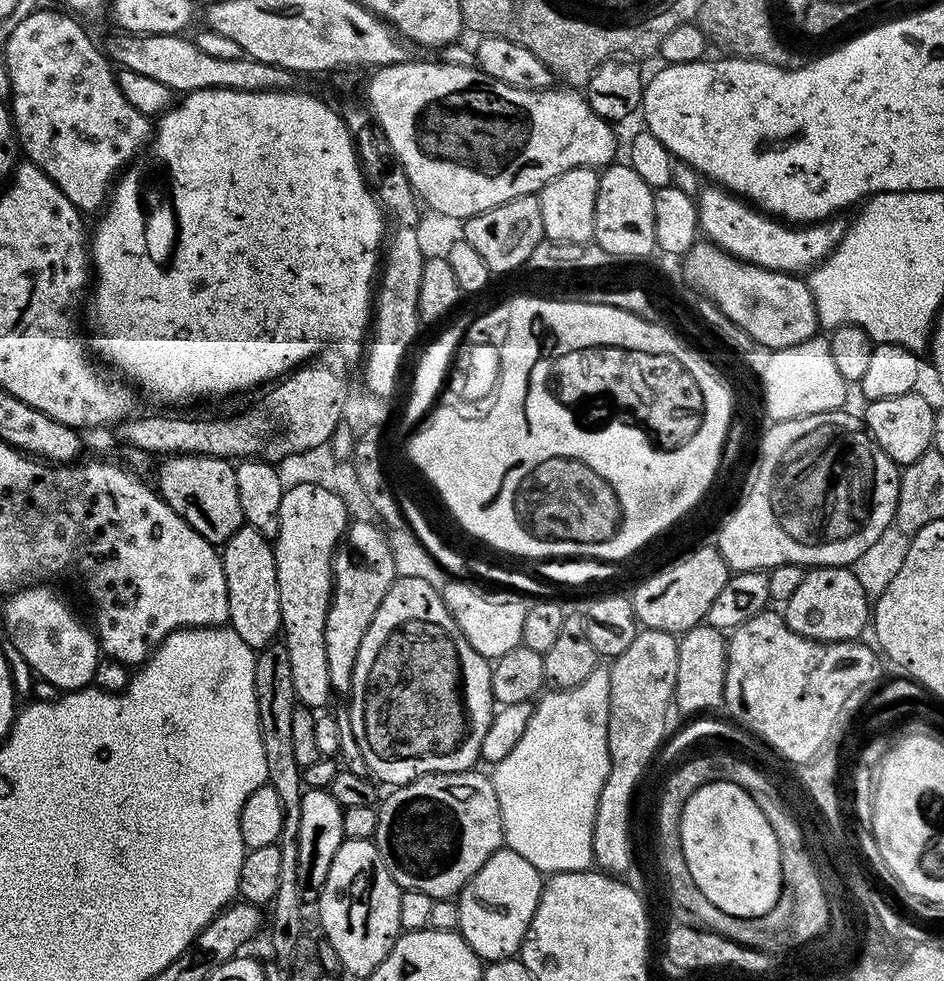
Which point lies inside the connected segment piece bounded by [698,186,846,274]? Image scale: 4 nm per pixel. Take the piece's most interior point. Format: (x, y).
(735, 225)

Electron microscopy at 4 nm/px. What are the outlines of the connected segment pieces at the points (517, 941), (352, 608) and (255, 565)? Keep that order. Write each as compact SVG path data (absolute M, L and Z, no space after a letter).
M503 847L485 862L482 870L478 870L475 878L461 890L458 897L460 905L459 931L473 941L480 940L483 936L488 939L478 944L478 955L481 961L504 962L500 960L506 959L507 956L515 957L519 953L520 947L524 945L524 935L528 933L528 928L532 925L532 919L536 913L536 907L545 883L546 880L542 873L532 866L526 858L522 858L511 849Z
M353 519L342 544L342 554L337 555L334 560L334 595L326 614L324 631L326 666L330 682L337 693L347 693L351 689L358 646L382 598L386 598L386 590L390 590L396 577L396 562L387 531L381 525L379 528L368 520Z
M242 526L222 545L222 559L228 591L228 624L253 650L268 647L277 639L280 627L280 599L278 598L278 574L276 573L276 553L269 537L263 536L256 528Z

